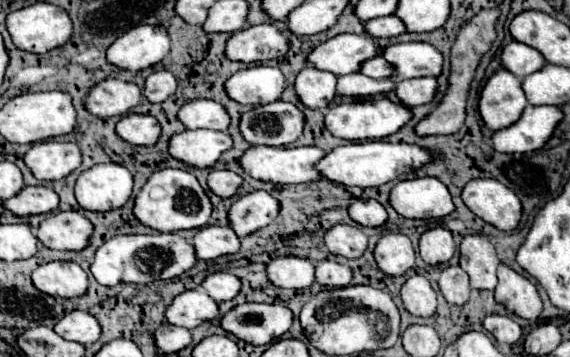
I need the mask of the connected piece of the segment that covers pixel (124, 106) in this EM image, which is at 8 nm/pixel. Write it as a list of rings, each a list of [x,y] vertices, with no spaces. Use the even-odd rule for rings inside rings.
[[[106,78],[90,90],[90,94],[86,96],[86,108],[100,118],[110,118],[126,114],[144,100],[146,98],[138,84]]]

